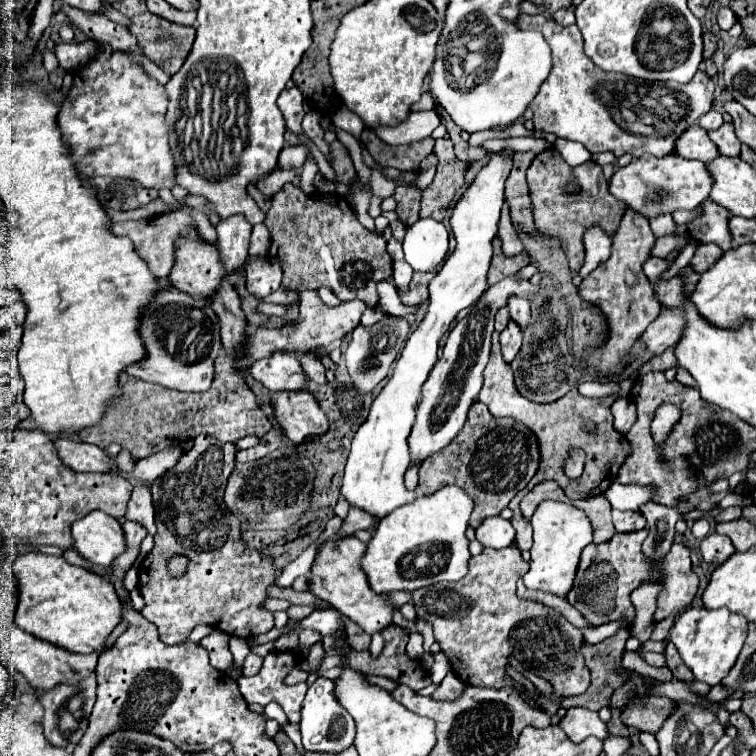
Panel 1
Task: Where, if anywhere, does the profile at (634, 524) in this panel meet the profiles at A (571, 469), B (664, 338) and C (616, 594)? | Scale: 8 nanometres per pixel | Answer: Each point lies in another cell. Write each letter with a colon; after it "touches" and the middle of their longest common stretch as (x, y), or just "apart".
A: apart
B: apart
C: touches (632, 531)

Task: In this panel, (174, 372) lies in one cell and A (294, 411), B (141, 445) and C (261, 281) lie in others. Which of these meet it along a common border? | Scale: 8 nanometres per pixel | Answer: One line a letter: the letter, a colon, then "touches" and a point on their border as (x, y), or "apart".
A: apart
B: touches (178, 389)
C: apart

